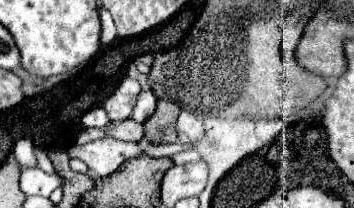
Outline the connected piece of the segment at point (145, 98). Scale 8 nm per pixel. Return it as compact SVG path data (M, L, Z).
M150 90L148 92L140 92L138 104L136 104L134 112L132 112L132 118L138 120L138 122L144 122L144 120L148 120L154 114L154 108L156 108L154 94Z

